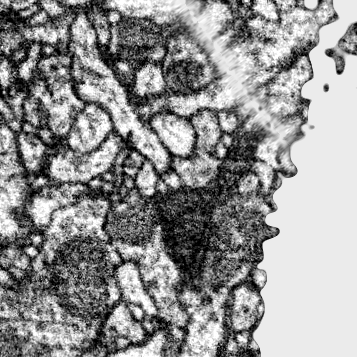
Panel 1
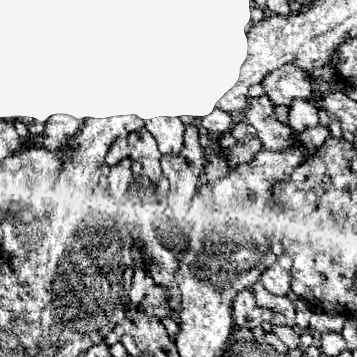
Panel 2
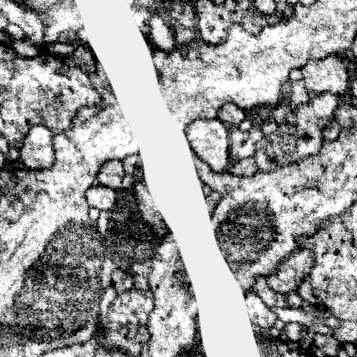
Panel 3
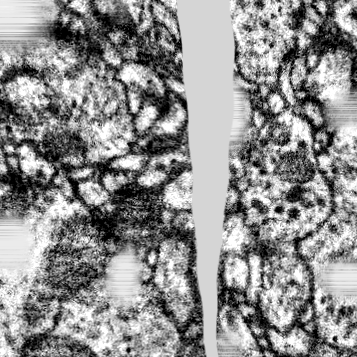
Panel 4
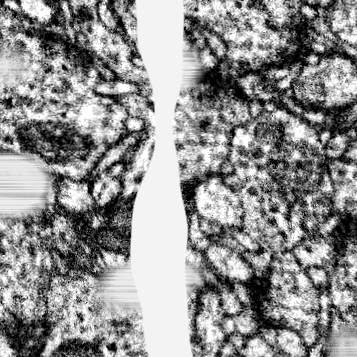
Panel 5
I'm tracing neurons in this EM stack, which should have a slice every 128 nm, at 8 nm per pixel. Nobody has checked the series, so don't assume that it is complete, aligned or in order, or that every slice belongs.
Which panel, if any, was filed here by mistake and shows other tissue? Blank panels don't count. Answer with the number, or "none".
none

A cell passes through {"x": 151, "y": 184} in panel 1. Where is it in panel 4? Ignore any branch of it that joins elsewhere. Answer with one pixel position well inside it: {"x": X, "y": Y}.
{"x": 92, "y": 193}

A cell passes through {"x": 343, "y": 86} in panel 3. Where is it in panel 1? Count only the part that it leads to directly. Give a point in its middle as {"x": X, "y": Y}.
{"x": 292, "y": 87}

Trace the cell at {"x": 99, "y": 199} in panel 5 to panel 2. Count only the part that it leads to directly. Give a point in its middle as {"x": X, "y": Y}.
{"x": 120, "y": 150}

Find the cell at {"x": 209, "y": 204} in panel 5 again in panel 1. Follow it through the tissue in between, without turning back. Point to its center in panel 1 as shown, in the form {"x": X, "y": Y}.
{"x": 176, "y": 134}

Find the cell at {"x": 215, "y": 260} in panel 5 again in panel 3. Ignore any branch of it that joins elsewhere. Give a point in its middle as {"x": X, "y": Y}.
{"x": 269, "y": 296}

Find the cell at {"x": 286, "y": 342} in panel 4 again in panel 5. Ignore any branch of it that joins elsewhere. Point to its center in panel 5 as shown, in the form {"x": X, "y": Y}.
{"x": 292, "y": 345}

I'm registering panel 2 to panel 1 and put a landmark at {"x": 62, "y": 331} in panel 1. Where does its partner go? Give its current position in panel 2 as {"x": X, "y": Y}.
{"x": 68, "y": 336}

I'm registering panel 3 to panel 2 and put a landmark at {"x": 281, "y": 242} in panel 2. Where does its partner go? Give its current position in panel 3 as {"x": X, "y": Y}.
{"x": 288, "y": 238}

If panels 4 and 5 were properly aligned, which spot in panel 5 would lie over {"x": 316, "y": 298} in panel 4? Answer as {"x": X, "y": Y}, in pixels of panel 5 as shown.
{"x": 333, "y": 293}

